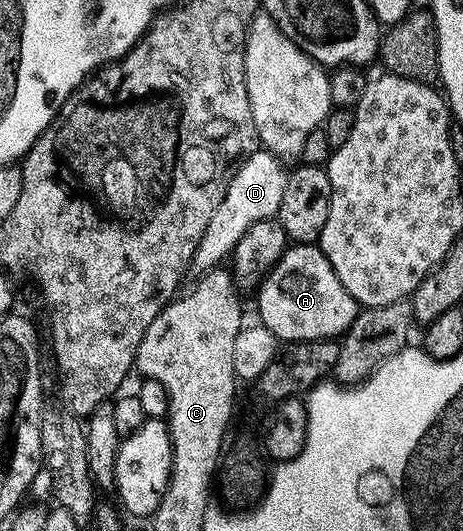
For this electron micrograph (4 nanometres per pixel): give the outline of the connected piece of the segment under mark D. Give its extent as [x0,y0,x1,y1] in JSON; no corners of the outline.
[191,150,288,274]

